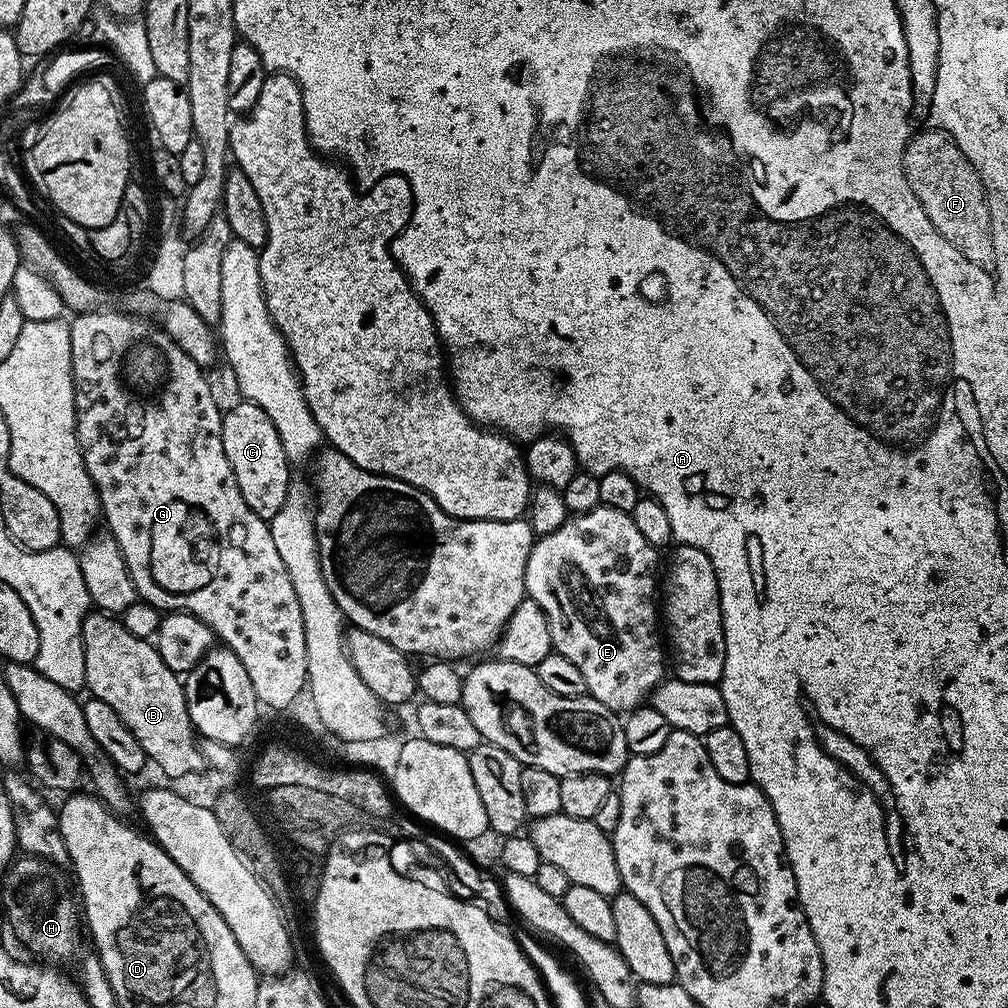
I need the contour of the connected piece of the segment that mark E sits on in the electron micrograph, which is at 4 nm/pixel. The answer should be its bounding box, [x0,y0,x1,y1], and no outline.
[524,506,666,714]

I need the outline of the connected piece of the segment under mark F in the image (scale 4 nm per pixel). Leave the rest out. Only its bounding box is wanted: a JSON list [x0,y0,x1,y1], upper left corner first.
[904,130,995,269]

